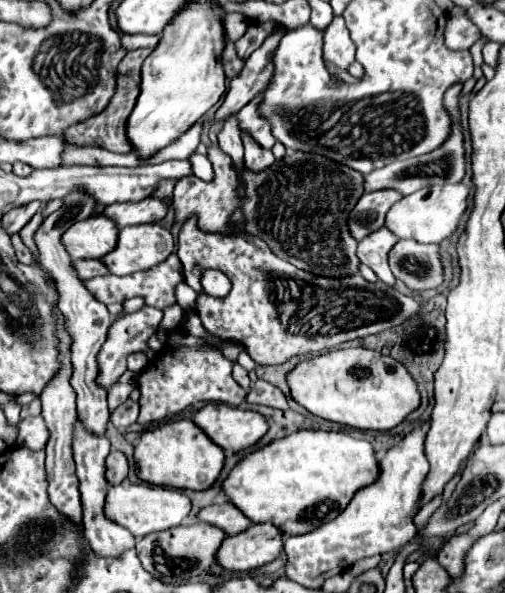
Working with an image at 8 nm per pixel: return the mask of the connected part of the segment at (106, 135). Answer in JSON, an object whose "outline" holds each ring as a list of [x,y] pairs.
{"outline":[[[132,50],[126,54],[126,58],[120,62],[118,66],[118,76],[116,76],[116,94],[110,100],[106,112],[94,116],[90,122],[86,124],[74,124],[74,128],[70,128],[70,132],[66,132],[66,140],[74,140],[74,144],[78,146],[100,146],[112,152],[132,152],[130,142],[126,140],[126,116],[132,112],[134,102],[138,98],[140,92],[140,66],[146,60],[146,50]]]}

